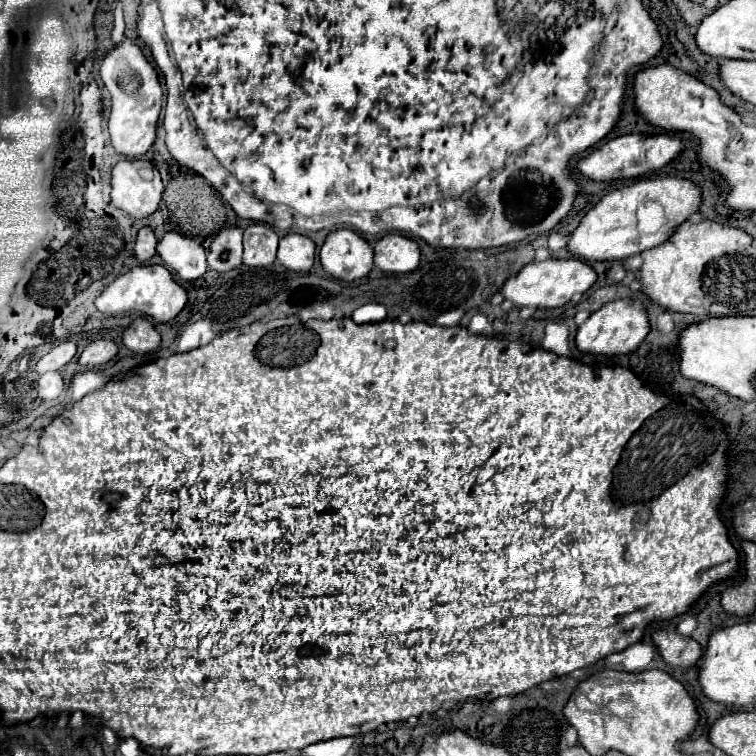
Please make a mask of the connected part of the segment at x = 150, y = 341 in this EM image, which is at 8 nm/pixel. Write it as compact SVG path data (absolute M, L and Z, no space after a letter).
M135 318L131 322L131 326L127 326L123 330L121 340L123 340L125 348L129 348L131 352L137 352L137 354L155 352L161 342L159 332L155 330L155 326L147 318Z

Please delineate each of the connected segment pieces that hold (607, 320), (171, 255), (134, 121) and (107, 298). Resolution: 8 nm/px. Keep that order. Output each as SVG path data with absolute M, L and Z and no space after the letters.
M615 300L603 304L597 312L593 312L583 326L579 326L575 344L581 352L601 354L601 356L621 356L631 354L649 334L649 318L641 302L635 300Z
M167 230L157 244L157 254L181 278L195 280L207 272L207 254L197 238Z
M125 38L103 58L101 80L109 90L113 102L109 116L113 148L123 158L139 158L147 154L147 150L155 142L157 120L161 114L164 96L155 68L145 60L141 50L129 38Z
M151 264L151 266L135 266L129 272L117 276L105 290L103 294L95 300L97 310L103 314L125 314L129 310L139 310L157 322L169 322L173 320L183 306L187 304L187 290L175 282L171 272L161 266L161 264Z

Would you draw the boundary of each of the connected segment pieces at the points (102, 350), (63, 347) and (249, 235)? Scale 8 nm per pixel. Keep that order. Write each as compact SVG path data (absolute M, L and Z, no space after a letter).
M97 338L93 342L89 342L83 352L79 354L79 364L81 366L103 366L105 362L109 362L113 356L117 354L117 346L113 340L109 338Z
M65 340L61 344L57 344L55 348L51 348L43 358L39 358L33 368L37 374L45 374L49 370L61 370L75 356L75 352L77 352L75 342Z
M265 224L247 226L243 238L243 264L253 268L271 266L277 254L277 240L279 236L275 234L275 230Z

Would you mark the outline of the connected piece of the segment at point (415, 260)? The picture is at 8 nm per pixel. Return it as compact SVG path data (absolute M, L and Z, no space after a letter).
M385 234L375 244L375 266L383 272L411 272L419 264L419 248L415 240L403 234Z

